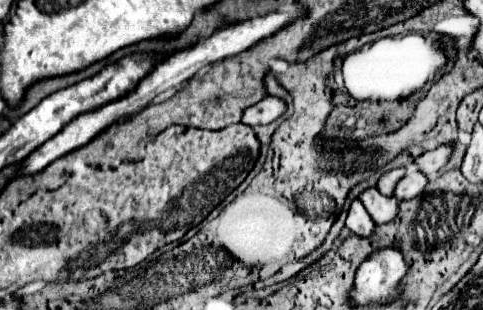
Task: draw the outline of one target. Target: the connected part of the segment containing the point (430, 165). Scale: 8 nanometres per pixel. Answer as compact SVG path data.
M440 146L440 148L432 150L432 152L420 154L420 156L414 160L414 164L418 166L418 170L422 170L422 174L434 176L434 174L448 162L450 152L452 152L450 146Z

